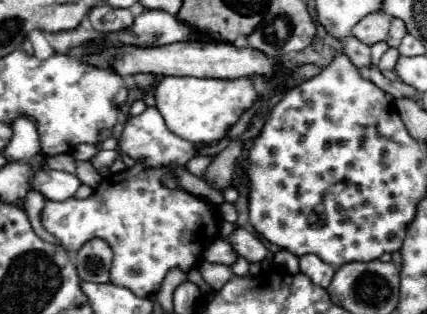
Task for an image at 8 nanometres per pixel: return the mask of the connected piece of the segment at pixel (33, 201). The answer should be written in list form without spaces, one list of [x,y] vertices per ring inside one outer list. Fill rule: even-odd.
[[[30,190],[27,193],[24,202],[24,209],[28,215],[34,232],[43,240],[56,244],[57,241],[55,237],[49,234],[41,224],[41,210],[45,205],[46,198],[40,193],[35,192],[35,190]]]

